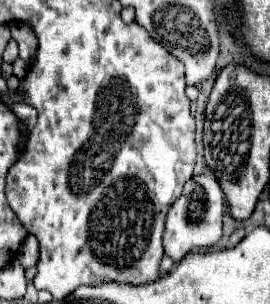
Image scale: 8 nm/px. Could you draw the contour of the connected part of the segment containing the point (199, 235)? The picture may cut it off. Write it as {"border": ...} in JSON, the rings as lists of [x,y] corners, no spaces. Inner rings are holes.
{"border":[[[206,170],[200,176],[194,176],[186,182],[182,196],[172,204],[166,218],[164,232],[164,254],[174,262],[180,262],[190,250],[204,250],[214,246],[222,236],[222,216],[224,216],[224,196],[214,172]]]}

